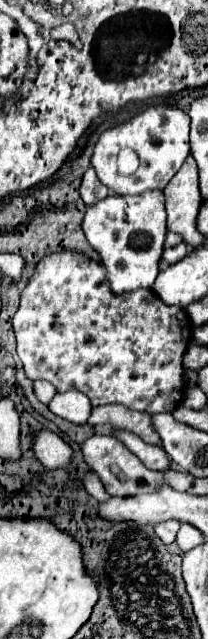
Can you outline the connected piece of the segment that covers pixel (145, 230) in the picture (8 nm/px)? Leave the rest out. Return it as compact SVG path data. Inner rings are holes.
M150 190L138 196L108 196L88 206L82 230L90 246L100 254L108 282L116 294L154 286L168 232L162 192Z

